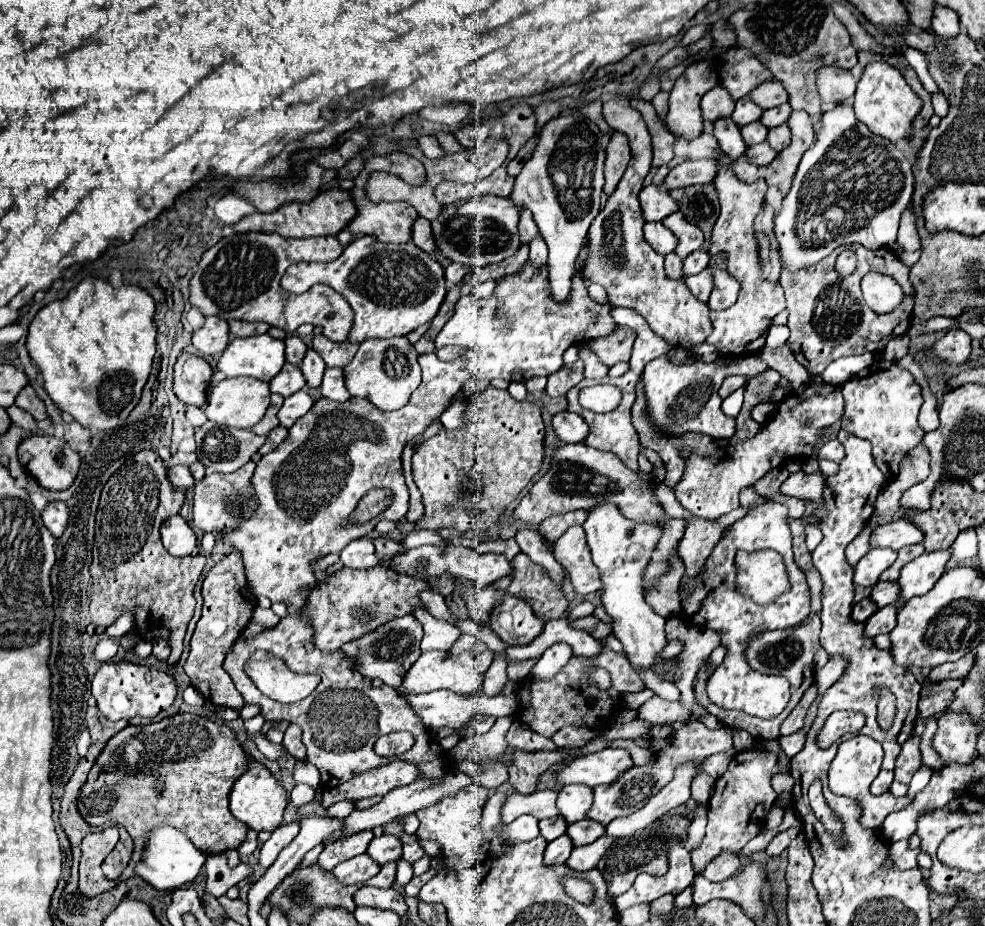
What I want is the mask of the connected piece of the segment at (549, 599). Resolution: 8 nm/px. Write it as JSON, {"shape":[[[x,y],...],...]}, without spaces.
{"shape":[[[519,553],[511,563],[513,581],[507,589],[509,595],[527,601],[545,621],[561,619],[567,615],[567,599],[561,587],[553,583],[545,567],[533,563],[525,553]]]}

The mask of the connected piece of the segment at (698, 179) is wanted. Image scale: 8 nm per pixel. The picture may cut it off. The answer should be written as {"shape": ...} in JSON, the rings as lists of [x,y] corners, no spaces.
{"shape":[[[699,159],[699,161],[685,161],[677,165],[661,185],[663,189],[675,189],[675,187],[689,187],[689,185],[705,185],[713,183],[717,173],[717,159]]]}

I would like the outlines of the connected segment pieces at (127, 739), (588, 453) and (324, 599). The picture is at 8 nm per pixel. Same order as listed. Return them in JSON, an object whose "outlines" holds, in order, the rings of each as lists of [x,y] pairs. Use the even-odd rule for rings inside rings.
{"outlines":[[[[177,713],[149,725],[127,725],[113,735],[91,767],[77,809],[91,827],[103,827],[111,821],[123,825],[135,843],[135,857],[118,879],[109,881],[101,871],[101,863],[117,845],[119,829],[111,825],[87,835],[81,844],[79,891],[85,897],[95,897],[129,879],[145,845],[143,835],[157,825],[181,829],[199,851],[209,855],[237,849],[247,829],[239,827],[239,821],[231,815],[229,793],[233,781],[247,771],[249,761],[251,755],[237,741],[233,729],[193,713]]],[[[569,443],[555,451],[551,471],[521,499],[519,507],[515,509],[515,519],[529,525],[539,525],[551,515],[591,509],[603,501],[617,503],[621,513],[635,523],[661,525],[665,521],[665,511],[653,493],[651,481],[645,481],[639,473],[633,473],[617,455],[593,449],[585,443]]],[[[385,567],[377,569],[339,569],[327,575],[327,581],[323,581],[313,593],[311,601],[305,609],[307,617],[311,619],[311,625],[315,629],[315,645],[331,653],[335,649],[341,649],[347,641],[355,641],[371,631],[375,631],[379,625],[385,625],[387,621],[393,621],[395,617],[403,617],[413,613],[419,607],[425,607],[425,603],[419,599],[421,591],[433,589],[427,585],[427,581],[419,581],[417,577],[407,577],[401,573],[395,573]],[[367,607],[375,619],[367,623],[357,623],[351,615],[353,609]]]]}

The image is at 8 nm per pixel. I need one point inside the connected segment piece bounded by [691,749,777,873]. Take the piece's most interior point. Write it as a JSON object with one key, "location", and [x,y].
{"location":[743,796]}

